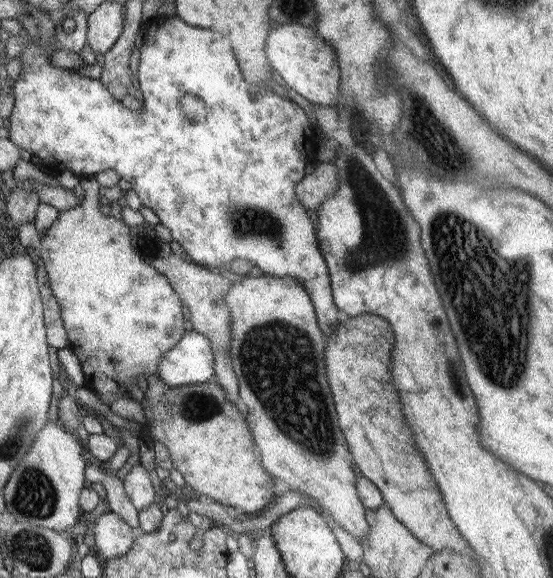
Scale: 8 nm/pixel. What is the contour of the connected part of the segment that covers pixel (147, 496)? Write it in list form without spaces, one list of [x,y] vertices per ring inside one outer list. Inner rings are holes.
[[[140,463],[130,468],[127,476],[123,479],[123,491],[137,511],[153,504],[155,489],[148,478],[146,468]]]

